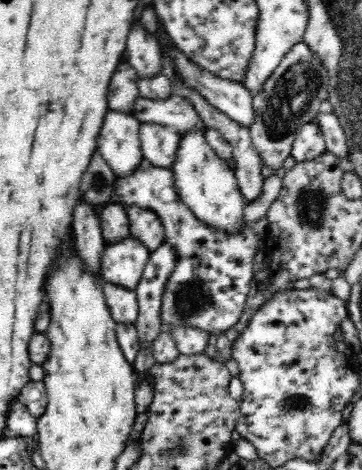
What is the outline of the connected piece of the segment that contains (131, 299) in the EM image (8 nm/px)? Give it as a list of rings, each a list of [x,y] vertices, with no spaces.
[[[105,282],[102,288],[113,321],[118,325],[136,324],[139,313],[136,292],[109,282]]]

